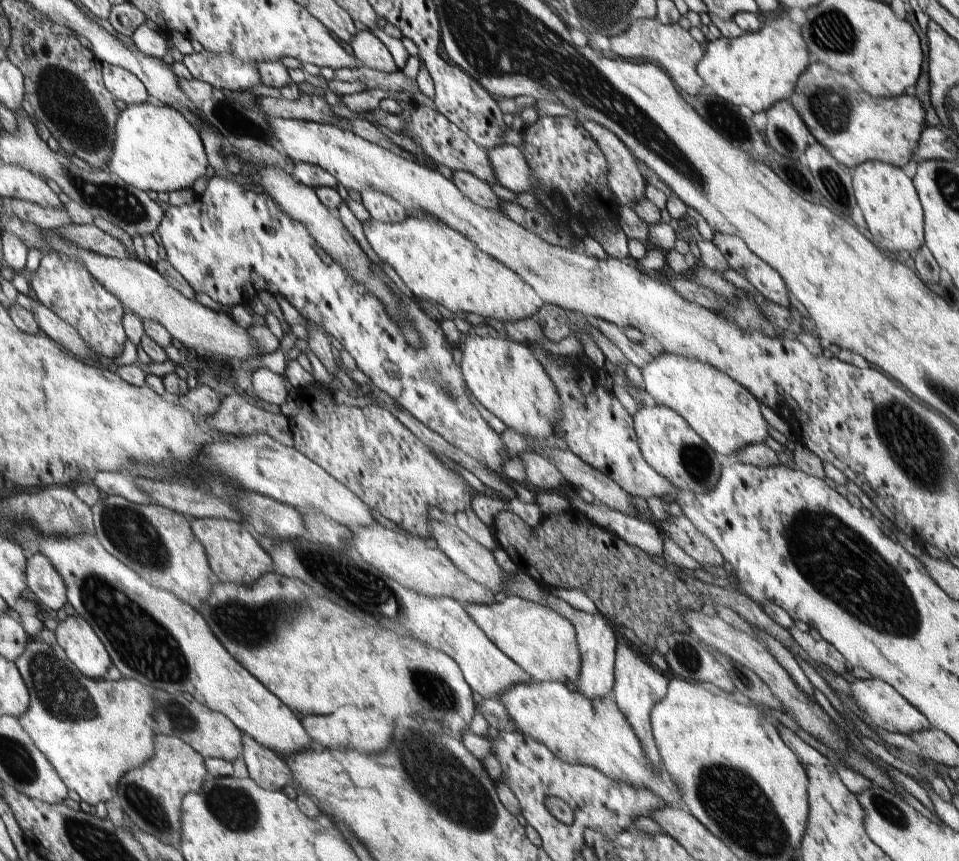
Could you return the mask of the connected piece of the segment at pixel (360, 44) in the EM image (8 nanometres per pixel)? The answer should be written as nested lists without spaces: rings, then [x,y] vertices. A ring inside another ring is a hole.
[[[355,30],[353,36],[347,40],[347,44],[353,50],[353,56],[357,62],[361,62],[365,68],[377,70],[377,72],[395,72],[395,64],[385,50],[385,46],[375,38],[369,30]]]

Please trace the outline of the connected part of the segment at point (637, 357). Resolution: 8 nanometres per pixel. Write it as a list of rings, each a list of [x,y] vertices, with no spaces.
[[[589,316],[587,322],[589,322],[589,326],[593,326],[603,338],[607,338],[607,340],[625,356],[625,360],[631,362],[635,368],[639,368],[641,364],[645,364],[645,362],[651,358],[639,344],[627,340],[625,334],[623,334],[617,326],[613,326],[611,322],[605,322],[605,320],[599,320],[599,318],[593,318],[593,316]]]

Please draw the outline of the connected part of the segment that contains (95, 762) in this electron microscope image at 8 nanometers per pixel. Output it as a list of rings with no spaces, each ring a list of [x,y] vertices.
[[[29,638],[21,654],[15,658],[15,668],[27,686],[27,708],[15,716],[15,722],[27,734],[35,750],[41,752],[49,766],[53,766],[57,778],[61,778],[63,786],[75,792],[83,804],[95,806],[103,800],[115,800],[119,778],[123,778],[127,770],[141,766],[153,754],[153,700],[147,688],[129,678],[119,682],[111,682],[107,678],[91,680],[79,674],[79,670],[57,644],[47,644],[39,638]]]

